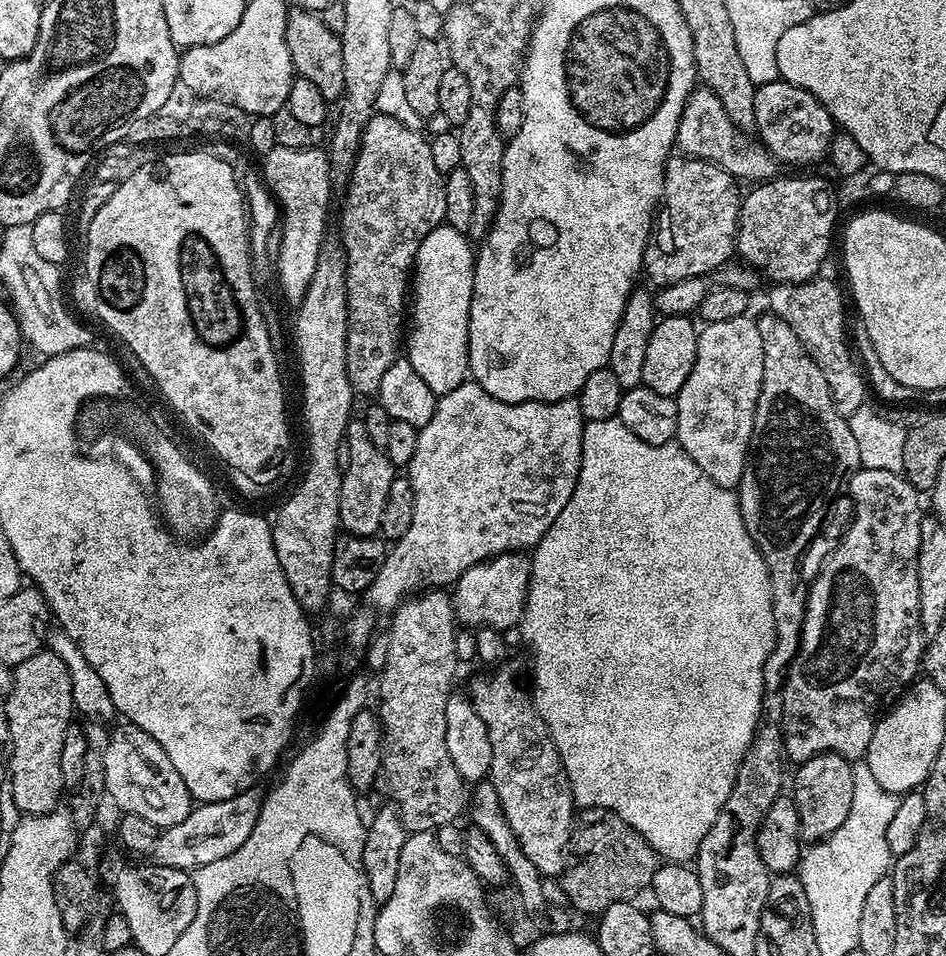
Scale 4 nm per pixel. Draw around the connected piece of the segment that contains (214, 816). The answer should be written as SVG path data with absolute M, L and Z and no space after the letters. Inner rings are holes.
M256 790L239 792L235 798L226 798L222 802L197 803L182 822L161 831L150 854L151 863L161 868L195 870L234 854L234 850L254 834L261 807L262 796Z

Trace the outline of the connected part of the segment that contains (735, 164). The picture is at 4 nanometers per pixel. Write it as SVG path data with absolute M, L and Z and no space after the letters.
M700 86L693 91L682 112L676 142L679 151L685 156L697 156L699 160L709 160L735 176L737 181L752 180L763 182L777 175L778 164L773 160L763 144L749 138L730 122L726 110L722 110L722 102L709 88Z

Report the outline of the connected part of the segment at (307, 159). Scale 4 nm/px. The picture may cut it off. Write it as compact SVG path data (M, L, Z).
M277 144L274 150L270 150L270 154L263 156L262 164L264 164L264 166L262 165L263 181L282 209L282 227L278 232L280 235L280 251L275 253L274 256L278 288L280 286L281 290L288 296L302 298L310 286L310 280L314 278L314 266L318 266L318 254L326 239L324 227L328 224L328 199L334 195L328 154L323 147L319 148L319 146L287 148Z

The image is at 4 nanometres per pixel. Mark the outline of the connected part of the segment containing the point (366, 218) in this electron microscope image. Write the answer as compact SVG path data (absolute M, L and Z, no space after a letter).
M373 114L370 122L366 122L364 133L360 139L360 153L352 167L352 175L348 177L348 186L343 193L344 209L340 212L340 233L338 239L344 246L344 257L348 263L346 270L346 290L348 291L348 341L346 342L346 370L352 383L353 393L375 397L382 386L382 378L386 370L390 370L392 363L398 359L402 352L402 329L406 324L406 297L410 292L410 273L414 264L411 259L404 260L404 256L411 257L418 250L422 238L430 234L440 224L444 223L444 211L446 210L446 194L444 193L445 173L434 166L434 157L430 155L430 143L423 131L416 131L409 126L404 126L398 118L388 117L381 114Z

